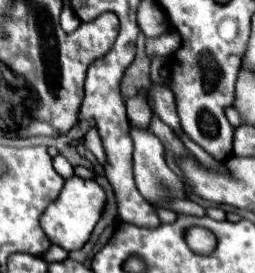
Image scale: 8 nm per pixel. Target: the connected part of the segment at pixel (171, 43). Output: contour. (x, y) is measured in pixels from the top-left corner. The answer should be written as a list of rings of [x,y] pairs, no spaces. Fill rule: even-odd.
[[[168,31],[164,35],[160,35],[158,39],[146,39],[146,53],[152,55],[164,55],[164,57],[172,57],[176,49],[180,49],[182,45],[182,39],[178,33],[174,31]]]

